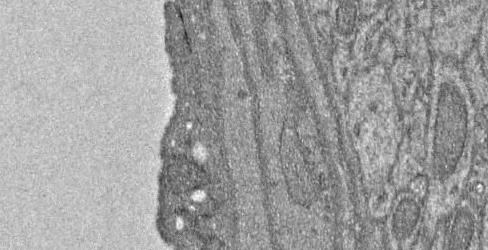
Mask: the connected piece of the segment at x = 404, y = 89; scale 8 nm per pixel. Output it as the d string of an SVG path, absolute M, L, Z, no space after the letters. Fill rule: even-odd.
M406 55L398 56L389 68L389 78L400 112L409 112L417 98L420 84L417 70L411 59Z

